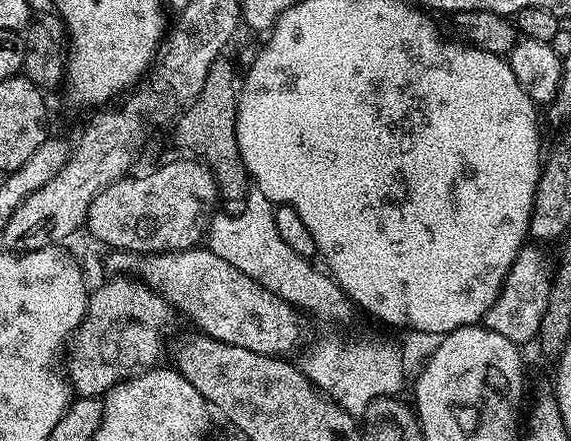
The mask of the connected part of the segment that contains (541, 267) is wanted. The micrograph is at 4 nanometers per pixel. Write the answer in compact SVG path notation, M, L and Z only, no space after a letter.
M535 244L524 245L520 250L517 260L509 268L505 276L505 284L497 296L497 300L485 312L482 325L488 330L505 336L510 342L518 346L525 346L538 337L541 328L541 320L549 308L549 292L551 291L551 279L553 277L553 266L547 263L547 258Z

